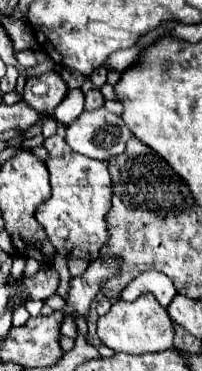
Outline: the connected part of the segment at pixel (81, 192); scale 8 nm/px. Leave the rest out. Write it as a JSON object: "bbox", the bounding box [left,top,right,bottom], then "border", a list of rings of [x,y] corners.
{"bbox":[36,123,112,263],"border":[[[58,123],[56,135],[44,139],[44,147],[50,155],[46,167],[50,171],[52,195],[36,209],[36,219],[46,229],[58,255],[64,259],[82,259],[90,263],[100,257],[100,249],[108,243],[106,213],[110,209],[112,181],[108,163],[72,151],[64,141],[64,133],[66,125]]]}

